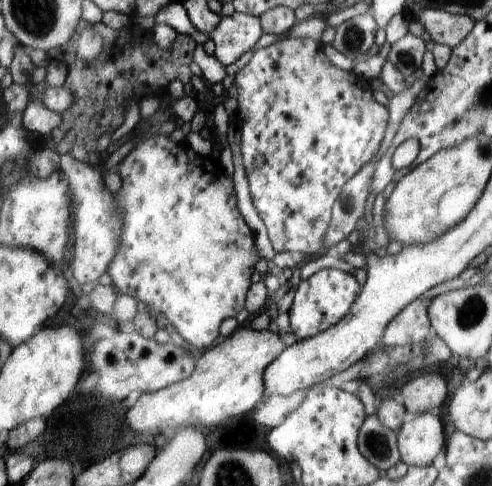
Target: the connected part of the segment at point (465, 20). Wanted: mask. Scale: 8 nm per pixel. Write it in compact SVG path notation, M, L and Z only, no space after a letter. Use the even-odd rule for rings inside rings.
M425 8L419 12L419 20L431 34L435 44L443 44L453 49L471 33L475 20L468 15L455 15L442 9Z

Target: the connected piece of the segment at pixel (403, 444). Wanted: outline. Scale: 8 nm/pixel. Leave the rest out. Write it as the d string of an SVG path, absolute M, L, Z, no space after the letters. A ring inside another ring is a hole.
M431 413L409 416L397 431L397 443L401 461L408 466L430 467L432 460L442 452L444 426L441 418Z

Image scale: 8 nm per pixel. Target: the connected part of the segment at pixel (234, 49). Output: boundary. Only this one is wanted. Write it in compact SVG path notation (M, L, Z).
M235 12L232 16L223 16L220 26L209 34L215 44L214 54L226 66L252 50L260 40L263 30L259 17Z

